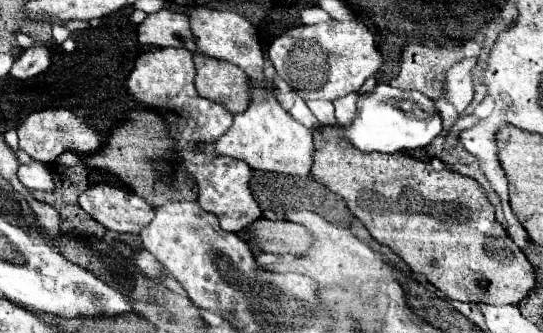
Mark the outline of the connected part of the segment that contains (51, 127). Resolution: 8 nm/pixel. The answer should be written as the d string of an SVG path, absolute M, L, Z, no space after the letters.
M58 108L58 110L42 110L36 114L30 114L20 126L18 126L18 136L20 136L20 150L24 150L28 156L42 164L54 162L62 152L78 152L78 154L88 154L96 152L102 146L102 134L94 130L84 116L78 116L70 108Z

